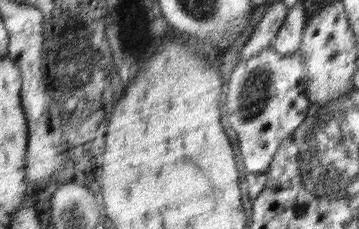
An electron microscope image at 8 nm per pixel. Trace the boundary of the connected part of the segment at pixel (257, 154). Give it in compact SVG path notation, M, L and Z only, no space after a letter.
M267 46L257 56L240 61L230 80L225 78L226 122L238 136L238 152L247 173L265 173L282 141L307 117L310 100L306 96L305 74L298 54L282 56Z

